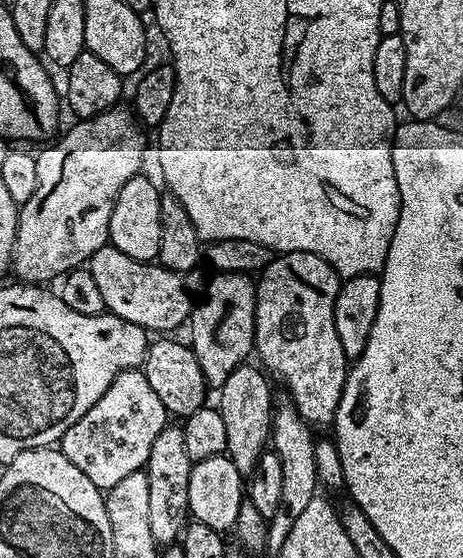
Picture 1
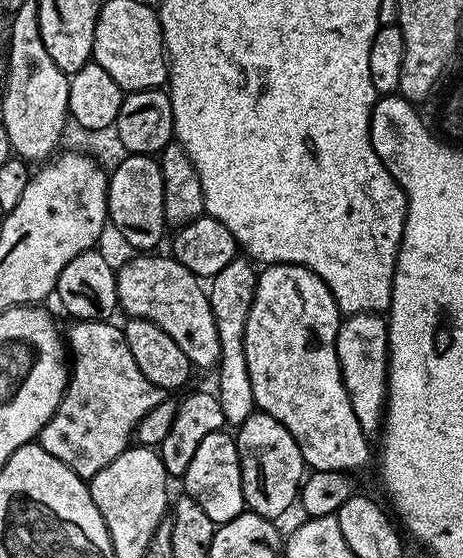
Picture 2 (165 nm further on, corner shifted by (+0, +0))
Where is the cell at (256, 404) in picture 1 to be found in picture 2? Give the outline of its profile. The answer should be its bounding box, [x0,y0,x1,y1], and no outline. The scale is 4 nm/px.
[206,254,258,426]

